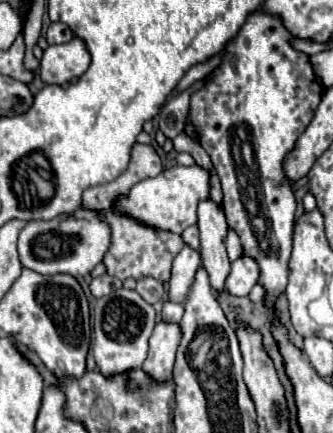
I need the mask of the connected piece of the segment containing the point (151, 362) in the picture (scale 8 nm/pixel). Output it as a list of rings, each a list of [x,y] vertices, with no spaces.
[[[155,324],[155,330],[149,338],[149,356],[143,362],[143,372],[151,380],[169,382],[173,378],[177,340],[181,340],[181,330],[177,324]]]

